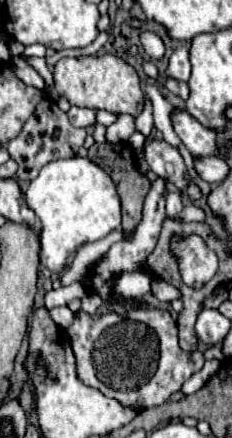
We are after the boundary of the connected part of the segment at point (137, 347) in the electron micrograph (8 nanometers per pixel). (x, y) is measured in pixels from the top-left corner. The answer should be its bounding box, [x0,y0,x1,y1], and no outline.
[67,309,205,411]

